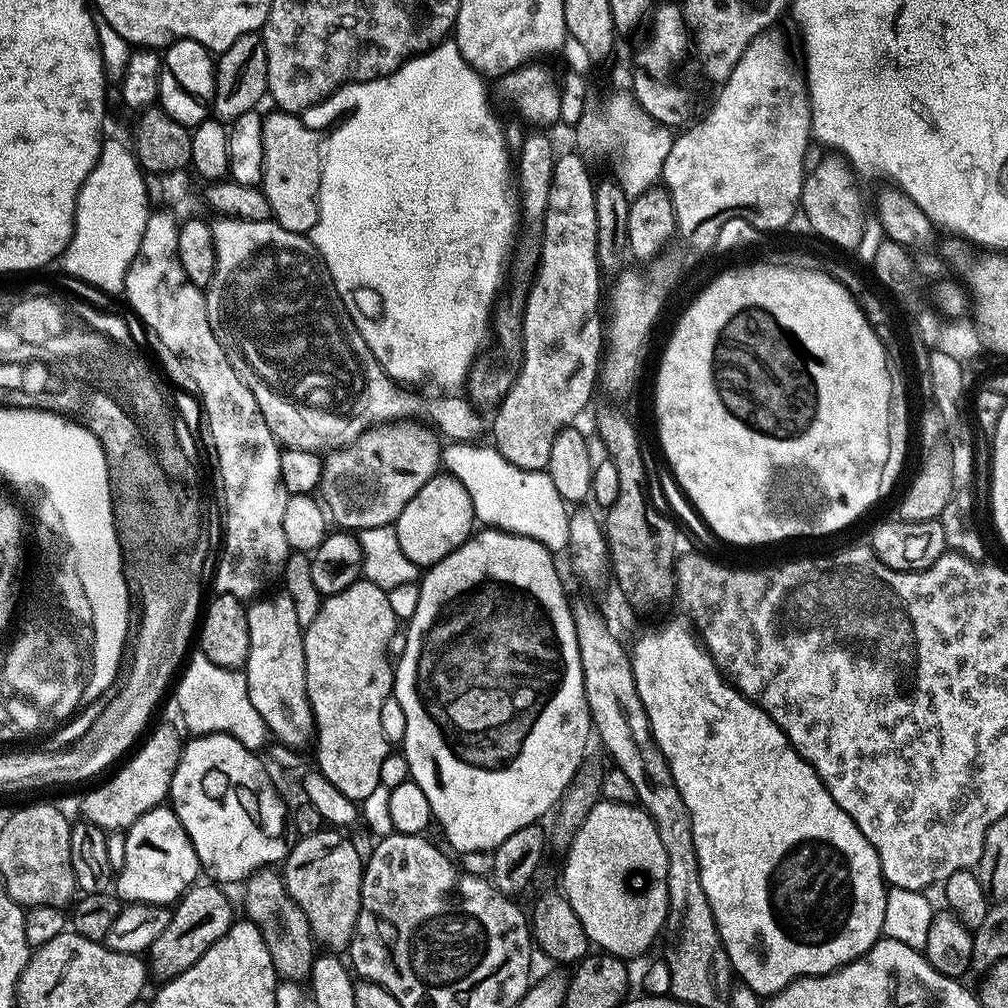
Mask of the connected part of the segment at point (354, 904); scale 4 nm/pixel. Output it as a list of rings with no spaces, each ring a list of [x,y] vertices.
[[[321,830],[301,836],[282,864],[284,884],[310,922],[313,933],[332,948],[347,949],[360,913],[360,883],[365,861],[340,830]]]

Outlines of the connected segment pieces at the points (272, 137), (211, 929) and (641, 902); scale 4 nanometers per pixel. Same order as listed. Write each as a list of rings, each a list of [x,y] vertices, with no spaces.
[[[272,110],[272,113],[267,113],[262,122],[262,178],[260,184],[266,202],[270,202],[270,210],[272,211],[271,219],[275,220],[286,230],[308,234],[311,233],[312,228],[318,222],[320,217],[320,183],[322,182],[322,170],[324,169],[324,157],[322,155],[322,136],[321,133],[310,130],[310,126],[306,126],[303,119],[294,112],[281,112],[279,110]]]
[[[207,883],[193,884],[180,897],[175,907],[171,909],[172,917],[166,930],[158,934],[158,938],[151,946],[152,964],[150,960],[150,966],[158,975],[164,976],[160,978],[177,976],[190,966],[194,966],[194,962],[198,962],[198,958],[202,958],[202,954],[206,954],[206,950],[210,950],[210,946],[214,946],[214,942],[218,942],[218,938],[222,938],[222,934],[226,934],[226,930],[230,930],[230,926],[234,923],[232,904],[224,893],[227,891],[219,883]]]
[[[603,798],[586,814],[568,848],[568,861],[564,864],[563,895],[567,896],[574,914],[586,930],[589,945],[596,944],[601,953],[629,958],[640,956],[656,940],[656,935],[668,920],[670,904],[667,888],[667,852],[663,848],[658,830],[650,814],[636,804],[619,804]]]

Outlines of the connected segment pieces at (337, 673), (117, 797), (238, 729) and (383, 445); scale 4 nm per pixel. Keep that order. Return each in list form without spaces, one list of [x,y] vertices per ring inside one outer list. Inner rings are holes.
[[[363,578],[346,590],[323,597],[318,618],[304,629],[304,669],[306,690],[312,707],[314,741],[316,740],[315,767],[346,798],[363,802],[382,783],[384,759],[388,756],[388,736],[384,733],[384,703],[389,703],[394,692],[394,668],[388,664],[384,651],[396,632],[396,612],[387,591]]]
[[[172,724],[154,728],[151,729],[152,737],[150,737],[150,732],[147,739],[127,757],[128,764],[121,763],[111,773],[113,776],[101,788],[96,788],[93,792],[85,794],[80,808],[84,811],[83,819],[87,823],[107,833],[124,832],[142,814],[149,812],[152,808],[161,807],[169,799],[172,791],[172,775],[178,766],[182,751],[181,729],[179,727],[176,729]]]
[[[203,654],[194,656],[179,673],[178,683],[175,685],[176,704],[180,707],[181,718],[184,719],[183,727],[188,727],[189,733],[192,734],[225,732],[238,742],[242,742],[242,746],[259,753],[260,747],[270,740],[270,733],[264,724],[262,714],[258,714],[258,710],[254,710],[254,702],[250,702],[250,690],[243,671],[223,668]]]
[[[384,422],[378,427],[362,433],[361,437],[349,447],[343,449],[344,456],[332,453],[336,460],[332,464],[324,464],[328,468],[328,476],[322,476],[324,492],[328,492],[328,500],[332,500],[332,508],[336,508],[336,516],[340,516],[339,527],[344,530],[361,528],[386,528],[395,525],[397,518],[426,482],[430,482],[442,468],[442,442],[432,428],[419,422]]]

